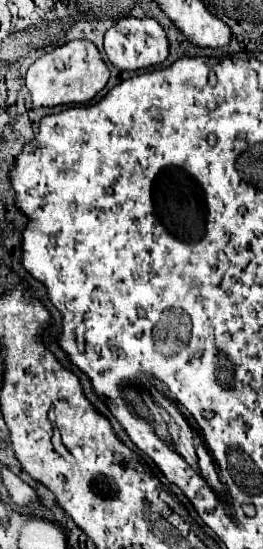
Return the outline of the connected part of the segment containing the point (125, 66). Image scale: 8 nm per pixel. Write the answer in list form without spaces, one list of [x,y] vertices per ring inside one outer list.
[[[121,18],[105,32],[105,52],[111,64],[121,70],[143,70],[167,60],[169,40],[155,18]]]

